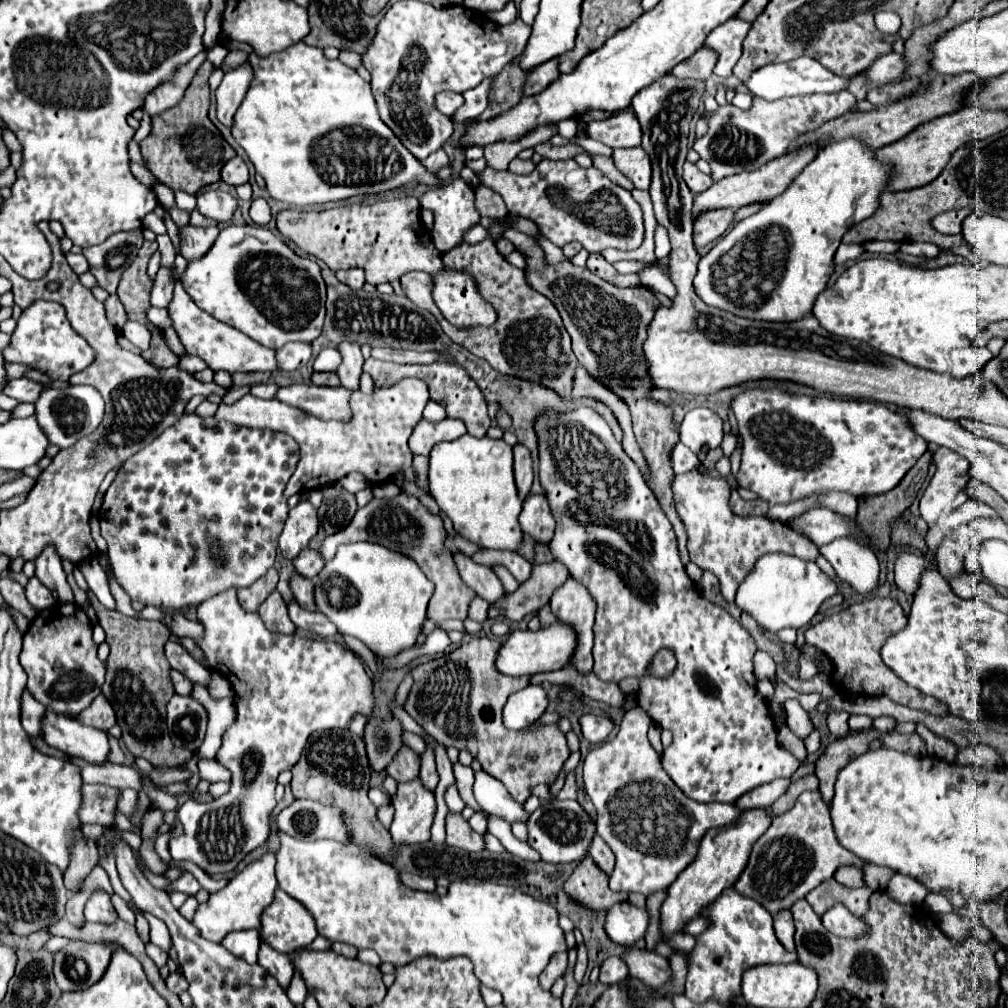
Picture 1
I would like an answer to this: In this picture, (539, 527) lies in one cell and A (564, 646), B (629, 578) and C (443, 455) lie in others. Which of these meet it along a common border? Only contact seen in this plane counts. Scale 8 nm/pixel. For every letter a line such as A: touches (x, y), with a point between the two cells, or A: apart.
A: apart
B: touches (552, 515)
C: touches (518, 518)

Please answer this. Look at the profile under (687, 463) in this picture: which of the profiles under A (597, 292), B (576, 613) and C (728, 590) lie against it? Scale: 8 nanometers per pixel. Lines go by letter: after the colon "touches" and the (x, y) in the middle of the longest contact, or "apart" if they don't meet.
A: touches (671, 458)
B: apart
C: touches (688, 472)

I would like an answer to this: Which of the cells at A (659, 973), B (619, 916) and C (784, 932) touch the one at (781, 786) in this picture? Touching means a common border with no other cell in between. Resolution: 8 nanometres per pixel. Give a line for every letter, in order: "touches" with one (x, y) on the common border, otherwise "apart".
A: apart
B: apart
C: apart

